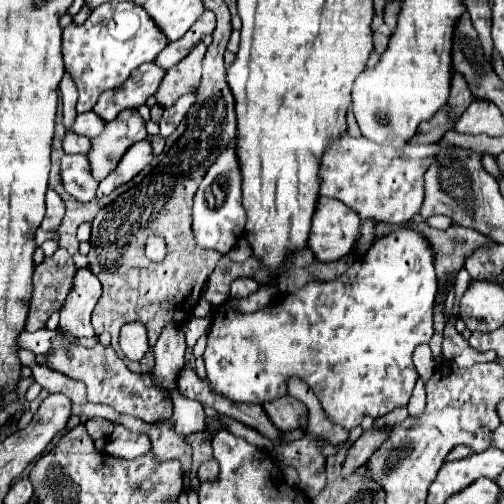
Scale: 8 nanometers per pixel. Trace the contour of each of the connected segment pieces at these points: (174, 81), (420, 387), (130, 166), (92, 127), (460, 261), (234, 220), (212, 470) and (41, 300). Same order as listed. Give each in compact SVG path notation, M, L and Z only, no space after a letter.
M201 42L179 64L175 64L173 68L167 70L167 76L163 78L159 90L155 92L155 98L163 108L173 106L181 96L193 94L199 88L201 60L205 56L205 50L207 50L207 46Z
M417 380L417 386L413 390L407 408L409 408L409 416L419 416L425 410L425 384L421 380Z
M147 140L143 142L137 142L135 146L131 146L123 158L119 160L119 164L115 166L115 170L105 178L101 180L99 184L99 190L97 190L97 196L105 196L109 194L111 190L115 190L117 186L129 182L135 174L139 174L149 162L153 160L153 152L151 152L151 144Z
M91 110L91 112L77 114L77 120L73 124L73 132L89 136L89 138L97 138L105 130L105 126L107 126L107 122Z
M411 222L411 226L419 228L427 240L431 240L431 248L435 248L435 268L439 278L451 270L461 270L467 256L471 256L477 248L495 244L489 236L463 226L449 226L447 230L429 228L423 222Z
M235 140L227 146L227 152L219 154L219 160L205 174L193 204L193 236L201 248L213 248L227 254L229 248L239 240L245 226L245 212L241 206L241 176L235 158Z
M211 459L199 467L197 477L201 482L212 481L217 477L218 473L219 465L216 460Z
M59 248L53 256L47 256L33 272L33 296L29 304L29 314L25 322L27 332L43 328L49 316L59 310L73 286L77 266L73 264L69 252Z

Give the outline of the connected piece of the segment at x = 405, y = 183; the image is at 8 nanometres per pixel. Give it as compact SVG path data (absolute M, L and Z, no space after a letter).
M345 134L341 140L331 144L323 154L323 172L319 172L323 176L321 196L329 196L345 202L363 220L373 218L375 222L385 222L385 224L405 224L419 212L423 204L423 174L431 164L433 154L435 154L435 144L429 146L409 144L407 148L379 148L379 144L371 144L371 140L367 138L351 138Z

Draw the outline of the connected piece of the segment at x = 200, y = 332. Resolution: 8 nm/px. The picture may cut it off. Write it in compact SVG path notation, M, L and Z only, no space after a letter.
M191 316L191 320L187 320L187 324L183 326L183 334L187 338L187 346L195 346L197 338L205 336L209 332L211 326L211 318L199 318L199 316Z

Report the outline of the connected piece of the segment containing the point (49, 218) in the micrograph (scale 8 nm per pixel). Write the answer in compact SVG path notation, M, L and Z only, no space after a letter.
M49 190L45 196L45 204L47 204L47 212L41 222L41 228L47 232L57 230L63 220L63 214L65 214L65 202L61 200L61 196L55 190Z

